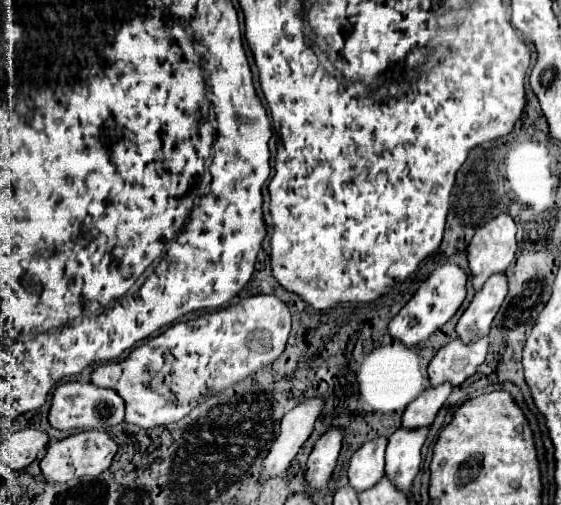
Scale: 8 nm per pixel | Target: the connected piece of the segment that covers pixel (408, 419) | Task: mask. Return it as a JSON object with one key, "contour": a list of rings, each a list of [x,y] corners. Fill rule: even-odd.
{"contour":[[[438,384],[438,386],[426,388],[418,396],[418,400],[408,404],[408,408],[402,416],[402,426],[406,426],[406,428],[430,426],[434,422],[434,416],[438,414],[438,410],[442,408],[446,398],[450,396],[452,388],[454,388],[452,384]]]}

